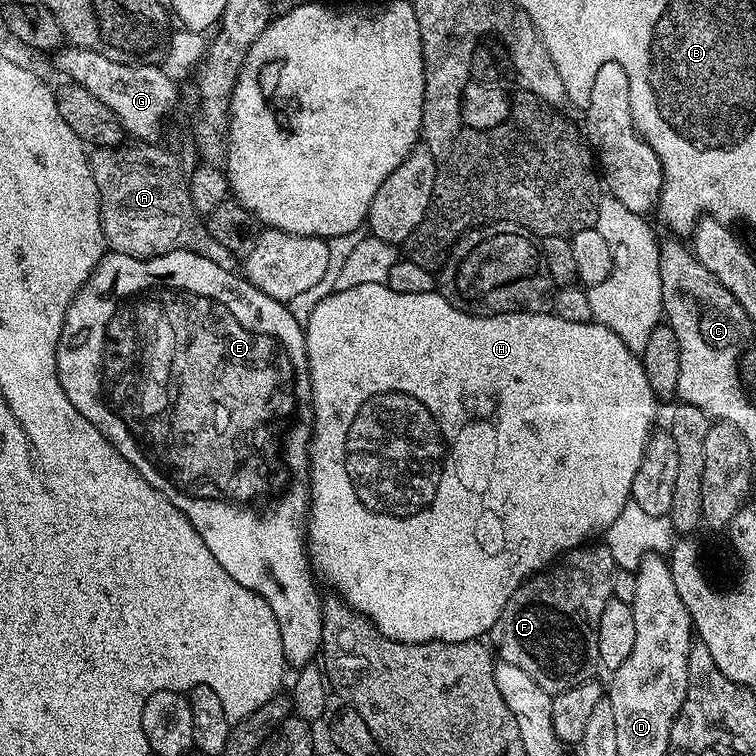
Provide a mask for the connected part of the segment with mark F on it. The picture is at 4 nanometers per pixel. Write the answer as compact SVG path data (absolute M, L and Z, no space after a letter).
M588 542L581 547L571 548L535 576L529 576L518 586L518 590L514 590L498 622L494 622L490 633L490 644L495 655L505 664L526 670L526 674L530 674L530 678L534 678L534 682L538 682L538 686L542 686L542 690L550 694L565 692L593 679L600 668L598 618L602 618L606 602L613 599L612 581L617 569L611 551L604 542Z

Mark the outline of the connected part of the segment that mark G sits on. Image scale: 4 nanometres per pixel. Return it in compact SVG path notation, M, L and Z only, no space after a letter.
M69 45L59 49L54 56L57 68L66 76L71 83L80 84L90 94L94 94L100 102L110 107L114 114L118 115L119 121L125 133L140 142L152 142L160 132L160 123L168 116L168 111L176 104L177 81L170 79L164 73L163 67L155 64L128 64L114 62L113 59L105 58L97 51L86 50L76 45Z

